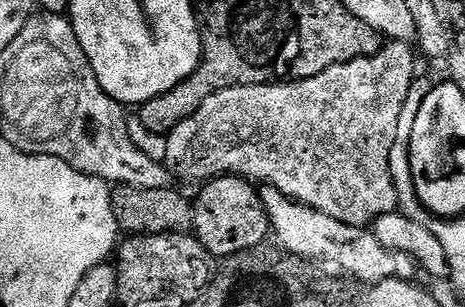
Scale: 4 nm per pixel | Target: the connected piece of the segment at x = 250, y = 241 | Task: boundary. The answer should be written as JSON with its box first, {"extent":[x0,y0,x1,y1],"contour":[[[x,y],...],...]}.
{"extent":[193,176,271,258],"contour":[[[218,176],[208,181],[193,200],[193,232],[210,257],[222,258],[268,241],[271,227],[260,191],[240,176]]]}

